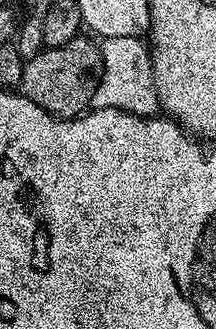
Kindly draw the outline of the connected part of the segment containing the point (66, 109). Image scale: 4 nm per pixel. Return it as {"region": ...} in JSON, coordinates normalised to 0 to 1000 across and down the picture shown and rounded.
{"region":[[[375,100],[338,125],[301,125],[301,137],[204,143],[148,179],[120,182],[83,258],[97,286],[273,362],[380,353],[421,325],[477,210],[463,134],[435,116],[398,112],[421,116]]]}

